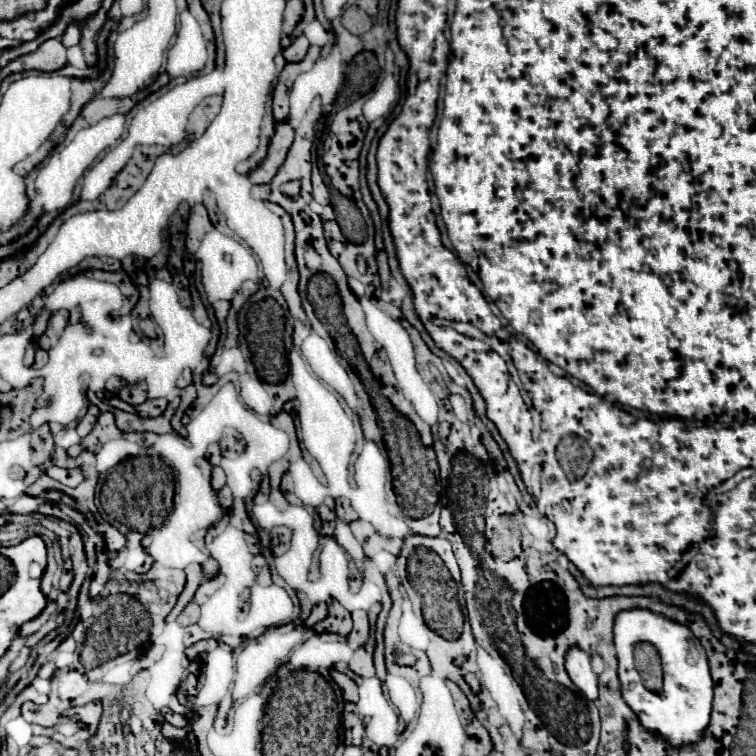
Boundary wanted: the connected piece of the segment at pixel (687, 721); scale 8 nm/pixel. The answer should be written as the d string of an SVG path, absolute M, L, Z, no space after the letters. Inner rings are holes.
M628 609L620 611L614 619L614 643L620 663L618 675L622 683L622 695L626 703L632 707L632 711L638 715L640 723L648 731L656 731L674 747L696 743L710 721L712 677L708 669L706 651L700 645L698 637L690 631L690 627L670 621L664 615L652 613L648 609ZM640 641L648 641L656 645L656 649L660 651L664 669L662 693L652 693L650 689L646 689L640 673L634 667L632 649Z

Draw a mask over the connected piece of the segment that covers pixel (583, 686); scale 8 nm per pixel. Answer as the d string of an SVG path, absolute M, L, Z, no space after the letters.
M572 647L566 653L566 671L574 685L588 697L598 699L598 675L590 667L590 655L580 647Z

